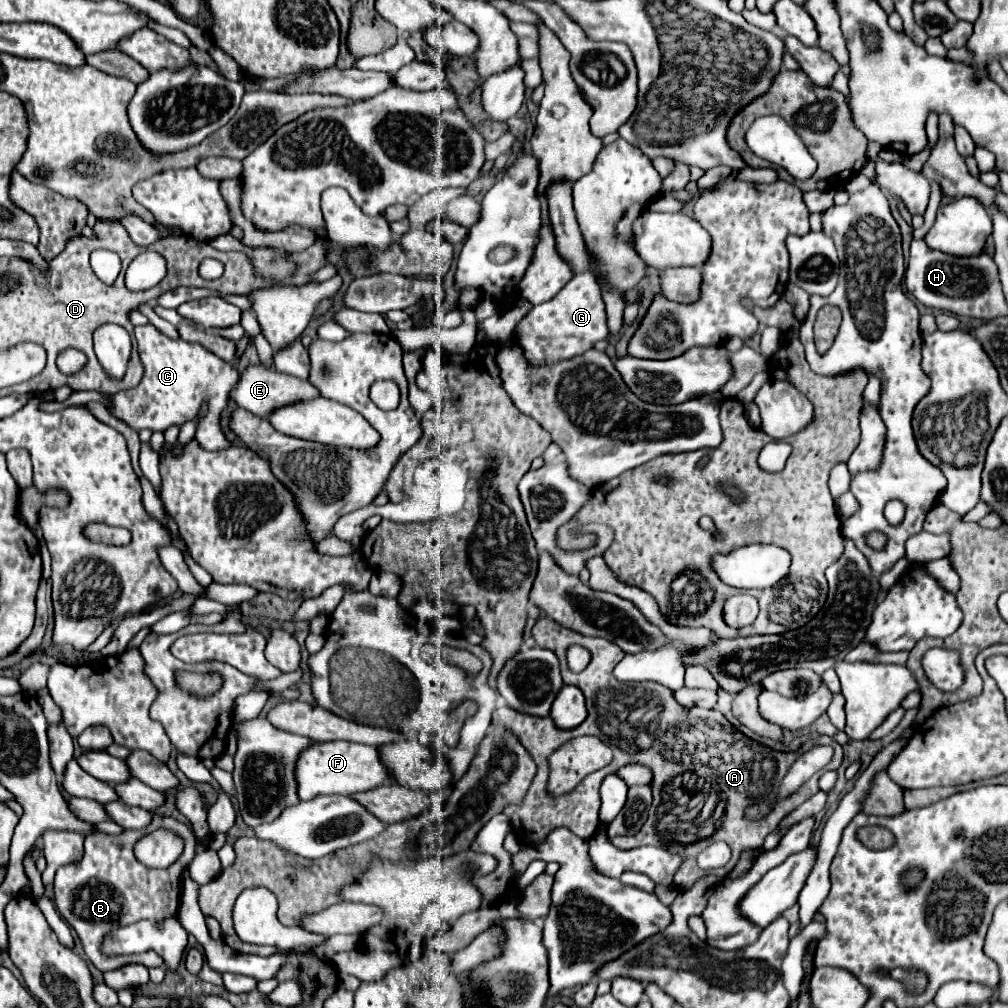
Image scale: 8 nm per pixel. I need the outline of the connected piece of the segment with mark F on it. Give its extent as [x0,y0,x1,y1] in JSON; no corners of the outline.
[294,741,390,801]

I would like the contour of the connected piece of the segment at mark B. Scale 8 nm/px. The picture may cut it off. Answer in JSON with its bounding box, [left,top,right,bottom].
[54,811,196,971]

